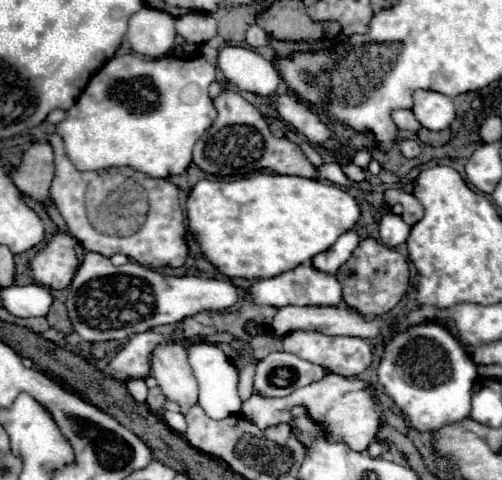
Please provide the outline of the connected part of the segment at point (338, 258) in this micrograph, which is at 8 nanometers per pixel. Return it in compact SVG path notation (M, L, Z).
M353 231L343 233L343 235L335 241L333 247L329 247L327 251L315 255L315 257L311 259L311 265L313 265L315 269L323 271L323 273L335 275L337 269L351 257L351 253L353 253L353 249L355 249L357 245L359 245L357 233L353 233Z

